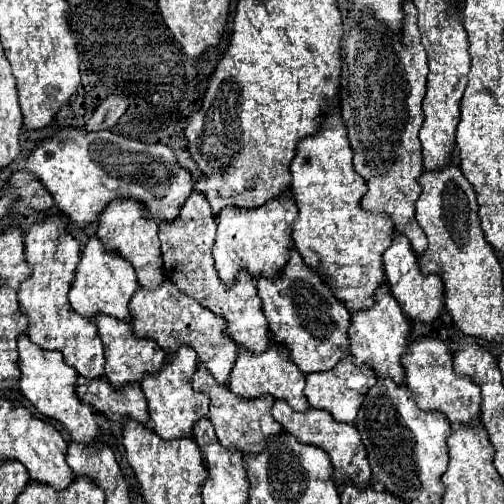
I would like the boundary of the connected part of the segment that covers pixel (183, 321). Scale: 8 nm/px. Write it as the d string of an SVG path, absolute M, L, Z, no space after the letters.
M164 279L156 289L138 287L138 291L132 295L132 305L128 307L132 309L132 329L138 337L154 339L164 351L172 351L180 343L194 347L198 361L206 363L206 369L216 377L218 383L228 385L238 349L236 343L226 337L226 321L220 315L200 307L198 301L190 299L186 293L180 293L180 289L176 289L176 285L168 279Z

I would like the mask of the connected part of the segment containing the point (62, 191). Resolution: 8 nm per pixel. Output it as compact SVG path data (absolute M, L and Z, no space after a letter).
M56 127L50 137L34 145L24 165L52 193L58 209L80 227L98 221L98 213L116 195L140 199L152 219L172 219L194 187L192 175L176 163L170 147L146 145L112 131L92 133L84 127Z

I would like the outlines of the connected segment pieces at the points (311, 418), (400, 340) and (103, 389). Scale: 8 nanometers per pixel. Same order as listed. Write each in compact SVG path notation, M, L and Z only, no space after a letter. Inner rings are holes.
M276 399L274 405L272 405L272 417L288 433L294 433L302 443L318 445L330 455L332 465L334 465L334 481L336 483L340 483L344 477L350 477L358 487L370 485L372 471L370 471L370 465L368 465L368 459L366 459L366 449L364 449L364 445L360 441L360 433L358 433L358 429L354 425L336 421L332 415L326 413L326 409L308 407L304 413L298 413L288 405L288 401L280 401L280 399Z
M382 283L374 297L374 305L368 309L352 311L348 335L350 335L350 351L356 365L368 363L376 371L376 375L388 375L396 383L404 383L404 369L400 365L400 357L406 351L408 343L408 317L404 315L396 297L392 297L386 283Z
M78 377L76 393L80 395L82 401L88 401L96 411L100 411L112 419L114 417L130 417L130 419L136 419L140 423L148 423L148 405L146 405L146 397L144 397L138 383L128 383L120 389L116 389L104 377L94 377L92 381L88 381L86 377Z

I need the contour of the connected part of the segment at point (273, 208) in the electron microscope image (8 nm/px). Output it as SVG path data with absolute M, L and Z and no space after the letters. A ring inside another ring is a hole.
M292 189L284 191L284 195L270 199L268 203L256 209L224 207L224 211L220 211L218 215L218 233L212 249L220 279L230 285L240 269L248 269L254 277L276 277L280 273L280 267L286 265L284 261L288 261L290 233L296 215L298 209L294 203Z

